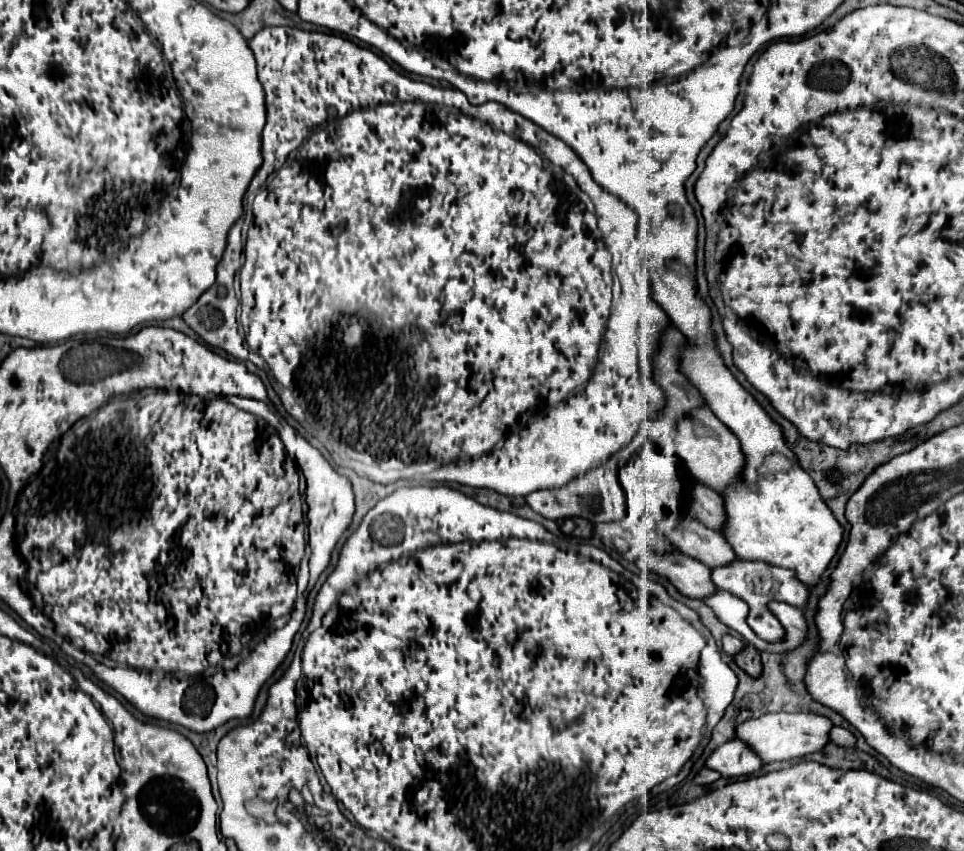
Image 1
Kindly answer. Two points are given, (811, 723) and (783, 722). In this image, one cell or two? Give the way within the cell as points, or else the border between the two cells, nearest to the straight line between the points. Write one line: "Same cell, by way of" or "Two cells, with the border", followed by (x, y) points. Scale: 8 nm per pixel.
Same cell, by way of (797, 720)

